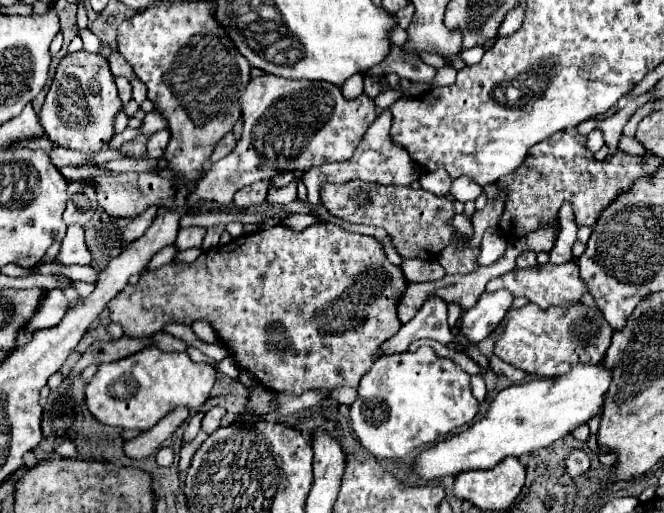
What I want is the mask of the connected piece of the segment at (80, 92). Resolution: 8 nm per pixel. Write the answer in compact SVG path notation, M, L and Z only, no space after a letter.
M74 52L66 54L54 74L52 86L46 94L46 102L40 110L40 124L46 136L62 148L78 150L86 156L94 156L114 136L114 118L122 110L122 102L116 92L114 76L108 68L108 60L100 54Z

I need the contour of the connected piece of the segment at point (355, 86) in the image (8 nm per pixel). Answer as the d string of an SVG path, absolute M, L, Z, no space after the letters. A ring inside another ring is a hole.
M354 76L352 80L348 80L348 84L344 84L344 88L342 88L342 92L344 92L344 96L346 96L346 100L354 100L354 98L358 98L360 94L362 94L362 76Z

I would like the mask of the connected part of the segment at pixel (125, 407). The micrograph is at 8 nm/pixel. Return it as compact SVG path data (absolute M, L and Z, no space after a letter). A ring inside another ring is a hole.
M152 346L122 360L102 364L88 382L86 406L100 424L146 432L178 406L200 408L208 400L214 382L216 370L208 364L192 362L188 352L164 352Z

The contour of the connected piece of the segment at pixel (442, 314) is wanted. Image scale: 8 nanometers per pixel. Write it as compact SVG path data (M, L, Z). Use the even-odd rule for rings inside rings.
M430 296L428 302L424 302L424 306L418 310L418 314L378 348L378 356L402 354L414 340L422 338L438 340L442 344L454 340L446 322L446 302L436 300L436 296Z

